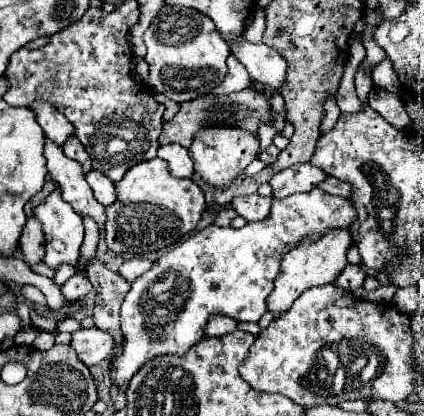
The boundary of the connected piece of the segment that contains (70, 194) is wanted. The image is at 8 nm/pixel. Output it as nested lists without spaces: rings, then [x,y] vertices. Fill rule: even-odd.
[[[48,137],[44,143],[44,157],[48,159],[48,171],[50,171],[52,179],[56,179],[60,185],[62,199],[68,201],[78,215],[90,213],[94,219],[98,219],[98,225],[102,229],[102,225],[106,221],[104,207],[94,199],[94,193],[84,179],[82,165],[70,157],[66,157],[64,149],[58,147],[54,141],[50,141]]]

